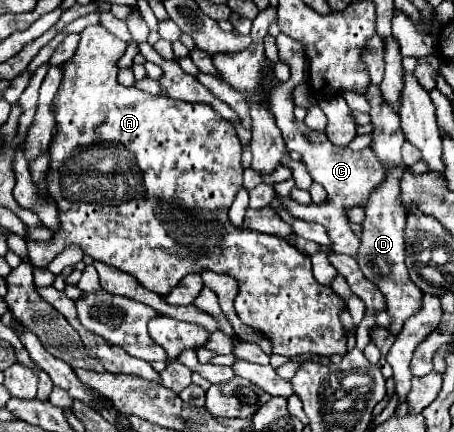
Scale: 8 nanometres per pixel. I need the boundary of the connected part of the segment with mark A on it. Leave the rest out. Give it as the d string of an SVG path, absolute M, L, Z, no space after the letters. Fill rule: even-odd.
M93 25L81 33L79 47L73 59L67 63L67 75L53 101L57 133L49 147L51 159L45 177L47 195L59 207L61 227L53 231L49 241L27 243L27 257L31 267L45 269L63 249L79 245L83 253L91 255L95 261L133 275L137 283L161 297L169 295L169 291L183 279L185 273L203 269L227 273L239 281L235 311L241 323L263 333L271 341L271 353L285 355L289 359L307 353L325 357L345 355L347 339L339 321L339 311L343 309L341 297L331 287L319 285L315 281L311 259L289 245L285 239L237 227L213 227L213 241L205 239L201 251L177 251L177 247L169 243L169 235L157 235L153 239L151 233L157 227L157 201L163 203L163 199L173 199L173 203L181 203L181 207L197 209L203 213L231 207L237 191L243 185L241 141L235 127L225 119L217 119L217 111L213 111L213 107L207 103L181 103L168 96L152 96L134 86L121 87L117 82L117 62L126 49L125 41L111 35L105 27Z

